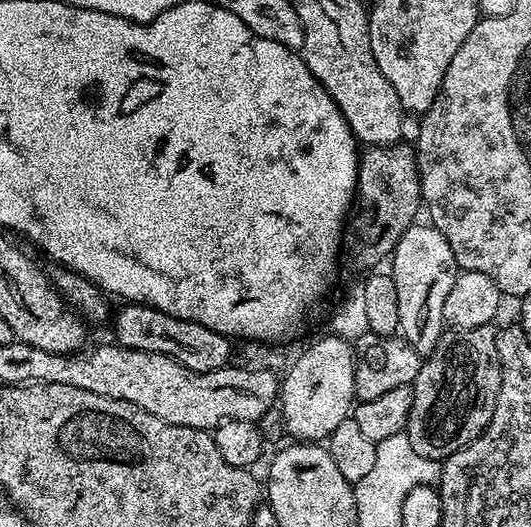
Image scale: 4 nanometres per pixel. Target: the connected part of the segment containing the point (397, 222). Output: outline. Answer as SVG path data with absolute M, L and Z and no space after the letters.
M396 143L394 145L373 145L364 148L359 154L359 170L355 184L355 199L353 202L353 225L355 234L350 234L351 261L362 271L370 270L388 260L395 251L395 244L405 235L409 226L416 224L418 213L421 213L421 194L419 192L419 164L415 158L415 150L410 144Z

